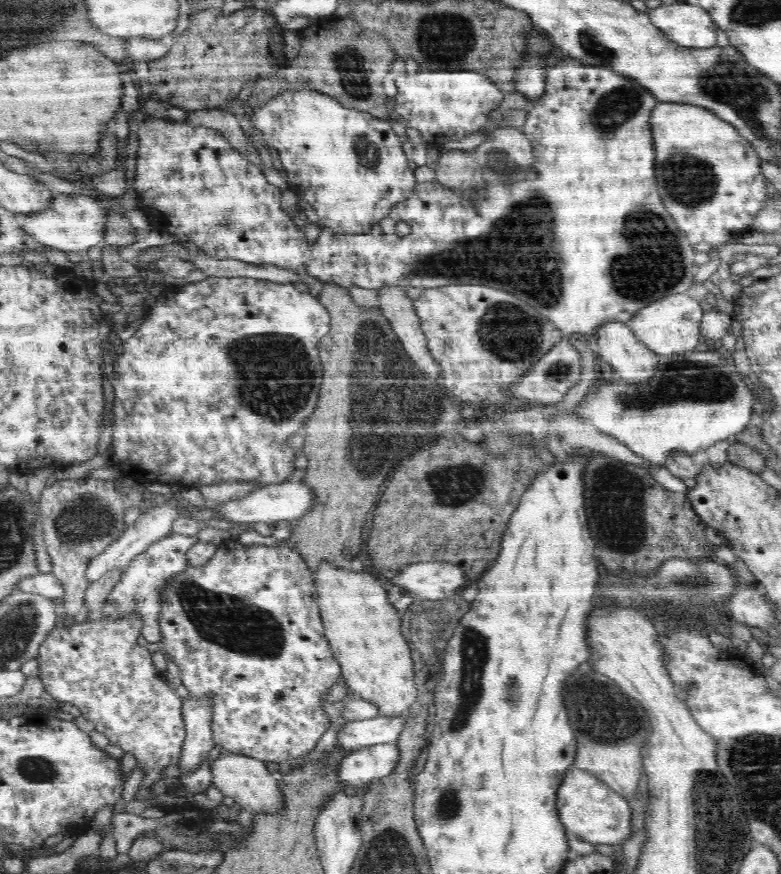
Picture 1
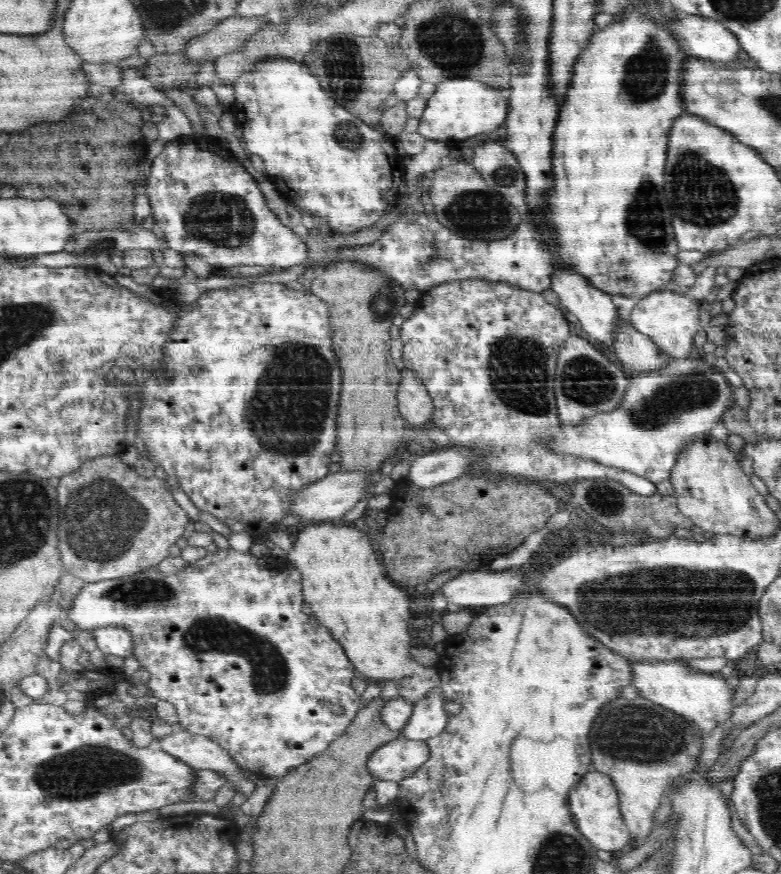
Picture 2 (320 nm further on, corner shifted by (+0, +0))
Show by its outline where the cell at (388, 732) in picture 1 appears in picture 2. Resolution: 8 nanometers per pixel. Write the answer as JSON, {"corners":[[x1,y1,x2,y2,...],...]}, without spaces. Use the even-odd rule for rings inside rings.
{"corners":[[439,688,432,689,420,699,412,710,412,716,402,732,398,732,396,739,426,741,440,732,444,732,448,724,448,713,442,709,444,697]]}

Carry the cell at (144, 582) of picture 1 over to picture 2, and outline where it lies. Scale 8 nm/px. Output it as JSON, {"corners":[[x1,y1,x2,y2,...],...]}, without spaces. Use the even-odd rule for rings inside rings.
{"corners":[[104,626,92,630,97,648,104,655,127,659,133,654,132,633,120,626]]}

